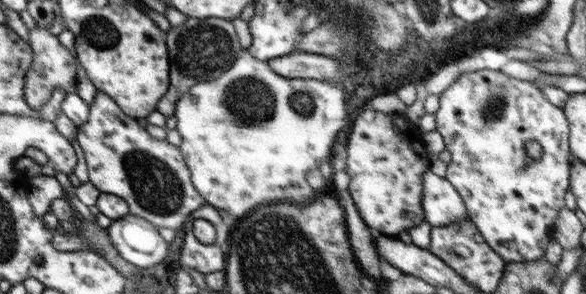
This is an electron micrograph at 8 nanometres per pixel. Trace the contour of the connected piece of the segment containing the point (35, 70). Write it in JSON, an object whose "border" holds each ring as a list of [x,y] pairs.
{"border":[[[38,26],[29,31],[29,43],[34,56],[24,79],[24,98],[33,110],[39,110],[41,105],[47,103],[52,98],[52,91],[56,87],[62,87],[66,90],[72,90],[75,87],[79,61],[76,60],[76,56],[71,51],[64,45],[61,45],[58,36]]]}

